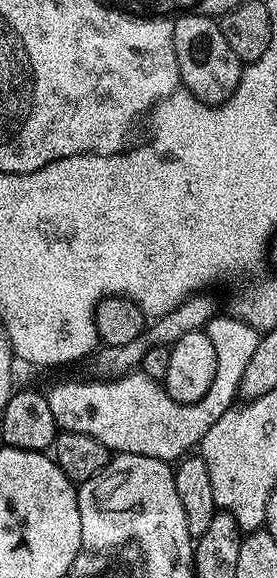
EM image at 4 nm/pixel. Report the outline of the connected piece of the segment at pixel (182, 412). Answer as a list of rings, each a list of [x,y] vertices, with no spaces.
[[[234,314],[216,316],[209,325],[209,335],[213,342],[213,350],[217,353],[217,374],[213,374],[213,386],[209,386],[209,394],[205,394],[205,398],[192,404],[173,402],[173,398],[169,398],[166,388],[160,381],[149,378],[138,370],[129,373],[128,376],[114,378],[63,380],[60,384],[53,385],[51,392],[46,393],[49,410],[53,412],[56,425],[64,432],[89,434],[89,438],[97,438],[97,442],[116,453],[128,452],[141,454],[145,458],[178,461],[198,446],[205,438],[205,434],[209,434],[209,426],[213,426],[213,422],[217,422],[217,418],[221,418],[221,414],[228,412],[236,403],[241,378],[244,377],[249,361],[253,359],[253,353],[257,350],[257,342],[261,338],[257,329]]]

